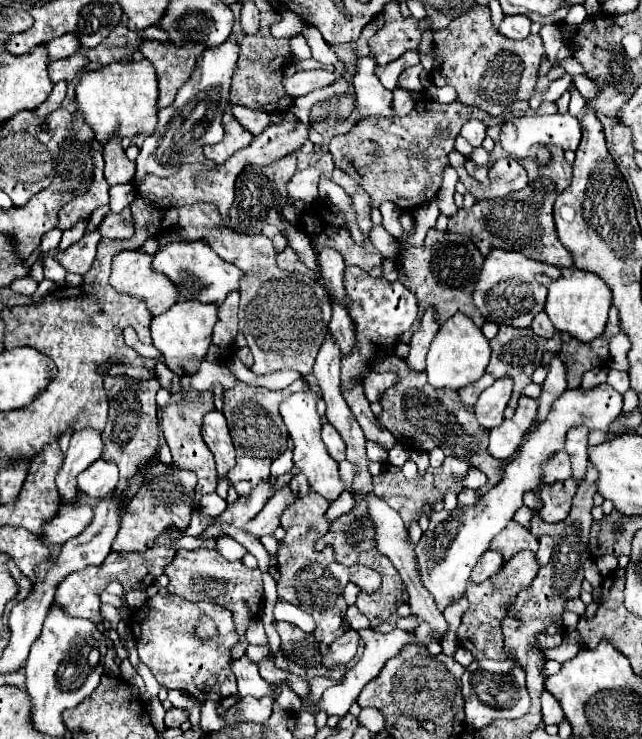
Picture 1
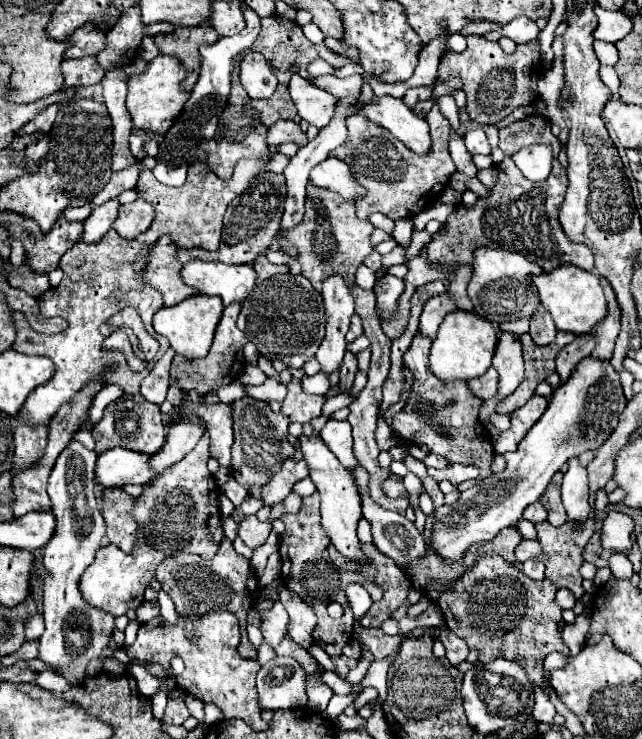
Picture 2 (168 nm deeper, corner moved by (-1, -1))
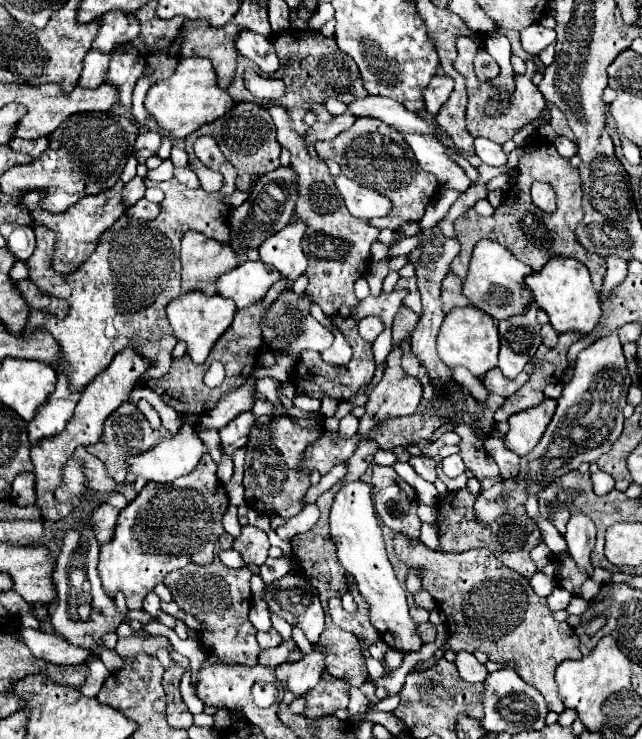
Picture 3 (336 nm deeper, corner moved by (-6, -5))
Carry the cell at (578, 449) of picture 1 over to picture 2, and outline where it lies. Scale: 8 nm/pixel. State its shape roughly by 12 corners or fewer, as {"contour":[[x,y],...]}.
{"contour":[[568,460],[562,502],[570,522],[590,514],[588,474],[580,460]]}

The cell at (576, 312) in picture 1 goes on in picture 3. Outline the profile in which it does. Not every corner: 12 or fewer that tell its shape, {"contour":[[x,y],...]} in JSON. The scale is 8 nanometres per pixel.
{"contour":[[557,256],[525,284],[559,334],[601,318],[589,270]]}

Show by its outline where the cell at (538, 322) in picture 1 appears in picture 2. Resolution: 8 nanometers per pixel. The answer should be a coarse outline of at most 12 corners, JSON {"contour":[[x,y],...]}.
{"contour":[[542,306],[530,318],[530,336],[552,344],[556,326]]}

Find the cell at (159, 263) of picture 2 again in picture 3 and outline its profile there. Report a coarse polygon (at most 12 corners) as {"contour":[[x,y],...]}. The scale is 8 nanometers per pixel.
{"contour":[[187,232],[183,292],[217,294],[213,280],[239,264],[229,244]]}

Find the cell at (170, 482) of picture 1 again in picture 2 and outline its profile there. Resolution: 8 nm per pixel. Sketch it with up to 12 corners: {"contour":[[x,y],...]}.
{"contour":[[104,490],[106,538],[124,552],[138,540],[136,500]]}

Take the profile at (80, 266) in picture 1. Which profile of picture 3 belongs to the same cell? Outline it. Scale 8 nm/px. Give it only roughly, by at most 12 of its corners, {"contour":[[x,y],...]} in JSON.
{"contour":[[135,176],[123,188],[125,206],[135,204],[145,196],[143,178]]}

